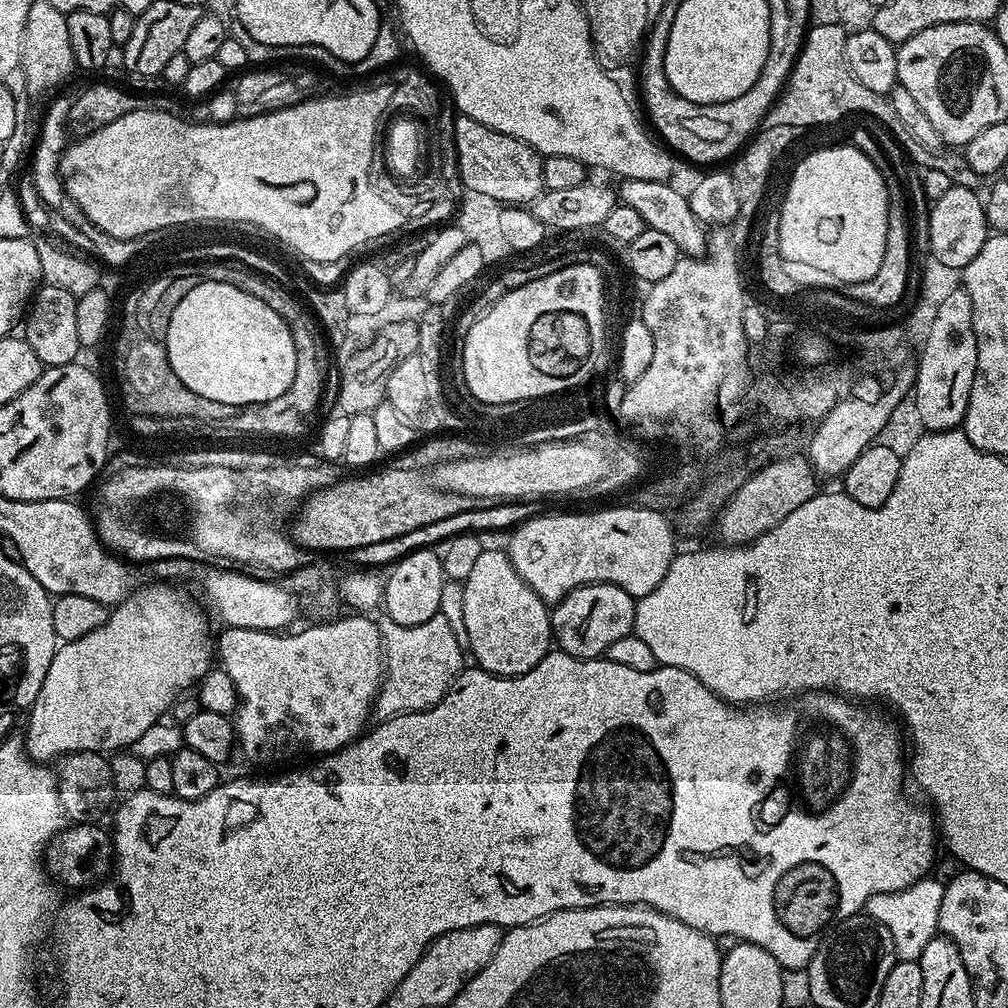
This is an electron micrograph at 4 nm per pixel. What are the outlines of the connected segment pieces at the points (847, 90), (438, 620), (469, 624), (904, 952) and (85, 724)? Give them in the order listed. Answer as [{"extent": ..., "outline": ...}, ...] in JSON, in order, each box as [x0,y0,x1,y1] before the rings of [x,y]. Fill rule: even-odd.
[{"extent":[763,23,982,189],"outline":[[[842,23],[834,25],[812,24],[804,37],[804,45],[794,62],[794,70],[784,83],[784,91],[772,103],[772,108],[764,115],[763,127],[794,126],[798,130],[811,130],[817,126],[832,126],[835,120],[848,116],[851,112],[866,112],[871,119],[880,120],[896,137],[897,143],[903,145],[905,153],[913,165],[920,164],[921,169],[942,170],[953,184],[961,184],[967,188],[979,189],[982,177],[964,161],[963,155],[956,150],[932,151],[916,141],[898,122],[898,114],[894,114],[891,103],[884,96],[874,94],[874,90],[866,90],[858,78],[848,69],[846,62],[846,38],[848,32]]]},{"extent":[375,614,465,718],"outline":[[[386,614],[378,620],[384,643],[384,683],[376,695],[375,715],[380,718],[401,716],[404,712],[424,712],[437,704],[448,692],[465,667],[465,649],[458,646],[454,631],[446,618],[437,614],[430,622],[402,626]]]},{"extent":[462,546,553,676],"outline":[[[491,546],[485,547],[482,554],[474,561],[474,567],[470,574],[462,582],[465,598],[463,599],[463,617],[466,622],[466,633],[469,638],[467,651],[470,653],[477,665],[485,672],[492,672],[495,676],[521,676],[538,662],[553,647],[552,639],[552,618],[549,605],[544,599],[533,590],[530,585],[514,570],[512,560],[508,557],[507,551]]]},{"extent":[863,878,945,961],"outline":[[[925,878],[906,886],[902,890],[894,890],[886,894],[874,894],[865,902],[863,911],[874,922],[882,922],[886,930],[890,930],[890,938],[894,938],[894,950],[897,960],[919,961],[922,950],[926,950],[926,942],[938,935],[939,910],[942,905],[945,881]]]},{"extent":[22,584,214,762],"outline":[[[148,584],[139,588],[109,611],[106,622],[98,630],[90,630],[90,634],[57,647],[46,682],[42,682],[42,690],[38,690],[38,698],[27,713],[28,733],[23,733],[22,739],[24,751],[31,760],[49,762],[69,752],[115,754],[131,749],[135,740],[159,723],[168,707],[185,695],[191,684],[199,685],[200,679],[213,667],[214,636],[208,633],[209,617],[192,605],[182,589],[172,584]]]}]

